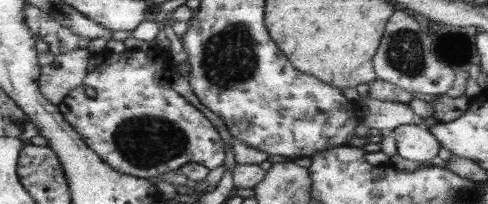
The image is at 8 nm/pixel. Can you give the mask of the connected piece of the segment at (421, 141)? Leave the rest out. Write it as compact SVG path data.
M404 124L391 134L396 138L398 154L407 160L422 163L439 156L442 144L425 126Z

